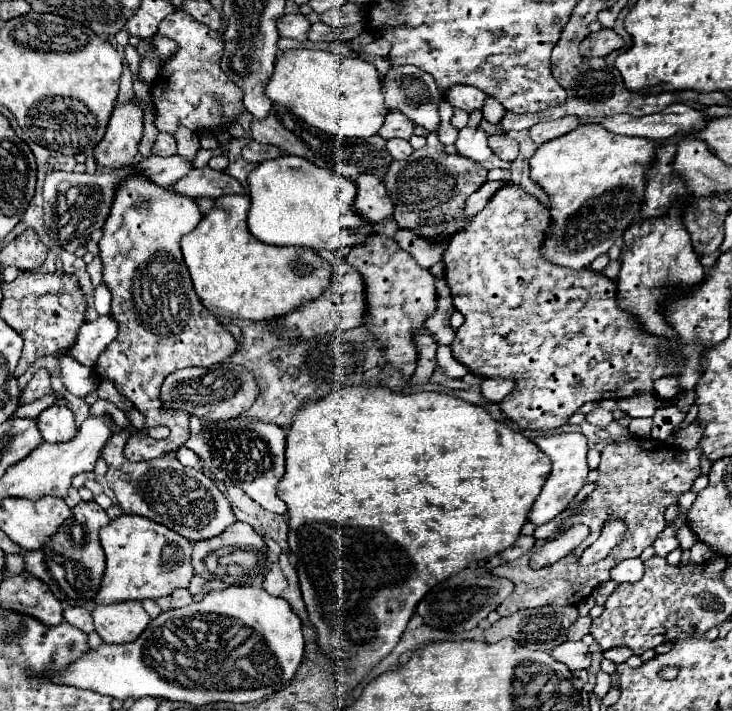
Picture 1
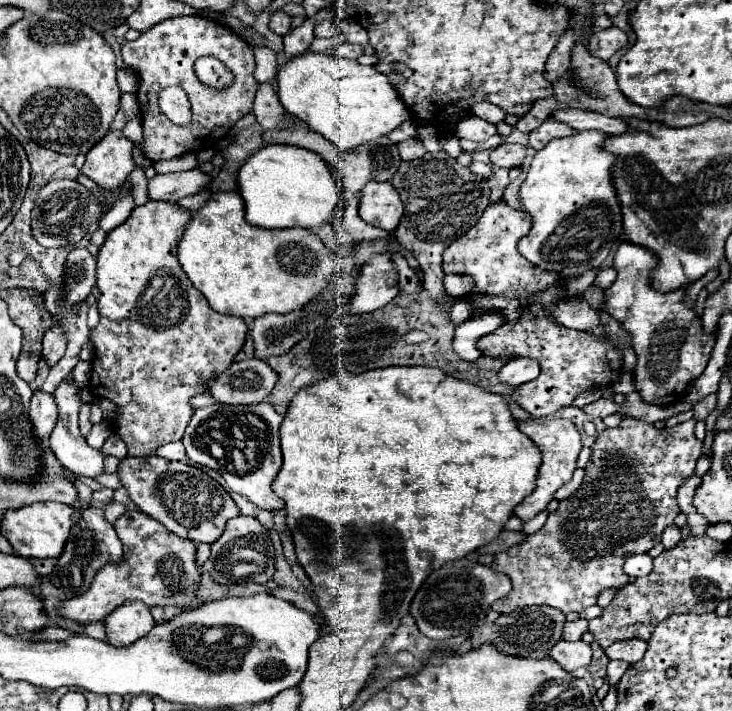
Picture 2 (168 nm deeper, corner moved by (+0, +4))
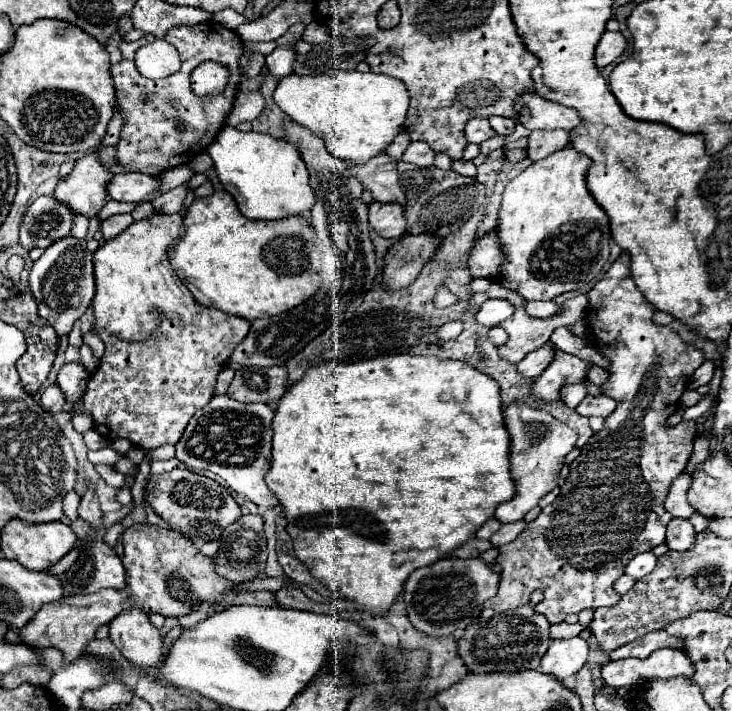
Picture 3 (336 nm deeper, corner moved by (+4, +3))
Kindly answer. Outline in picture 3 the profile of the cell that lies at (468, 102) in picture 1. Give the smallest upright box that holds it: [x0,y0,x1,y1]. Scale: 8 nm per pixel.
[490,117,516,137]

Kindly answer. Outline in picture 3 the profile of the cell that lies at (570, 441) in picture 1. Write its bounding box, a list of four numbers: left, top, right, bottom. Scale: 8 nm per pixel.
[494,401,578,523]

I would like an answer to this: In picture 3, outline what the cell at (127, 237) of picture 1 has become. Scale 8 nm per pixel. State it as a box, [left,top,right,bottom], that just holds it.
[74,213,250,451]

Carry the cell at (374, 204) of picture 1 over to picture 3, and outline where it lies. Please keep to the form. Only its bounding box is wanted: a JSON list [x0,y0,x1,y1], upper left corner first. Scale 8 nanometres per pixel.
[368,201,406,239]

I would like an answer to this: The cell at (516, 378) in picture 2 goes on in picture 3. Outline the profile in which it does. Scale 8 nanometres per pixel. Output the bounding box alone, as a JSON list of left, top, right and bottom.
[518,341,554,379]

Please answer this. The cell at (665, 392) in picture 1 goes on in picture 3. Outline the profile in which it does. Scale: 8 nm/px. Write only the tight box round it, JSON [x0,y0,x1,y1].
[484,253,704,623]

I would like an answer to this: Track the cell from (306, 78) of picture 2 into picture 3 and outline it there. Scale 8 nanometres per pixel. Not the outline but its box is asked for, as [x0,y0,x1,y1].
[274,71,408,163]

